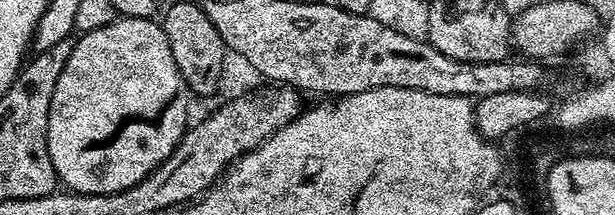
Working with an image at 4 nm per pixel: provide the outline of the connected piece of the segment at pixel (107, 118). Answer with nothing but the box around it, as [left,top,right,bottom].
[48,17,190,194]

